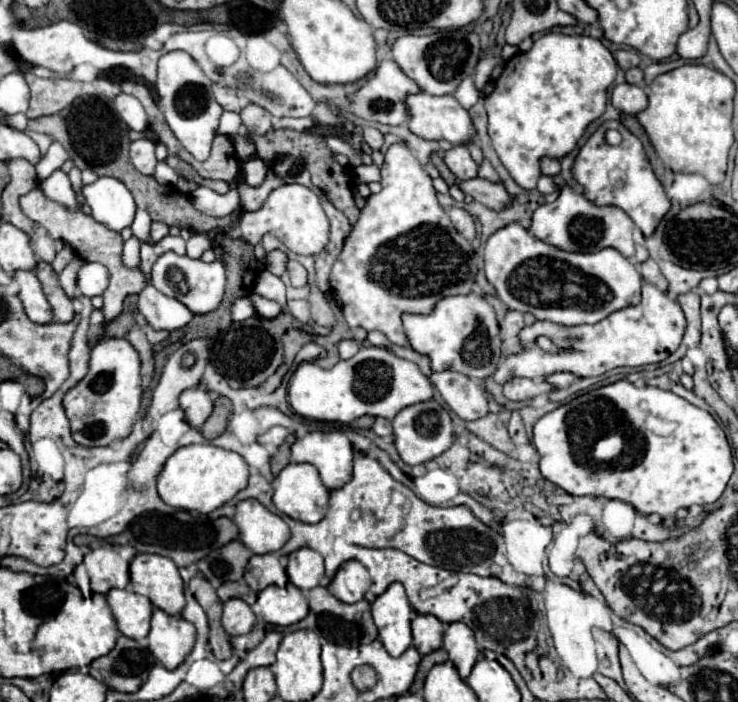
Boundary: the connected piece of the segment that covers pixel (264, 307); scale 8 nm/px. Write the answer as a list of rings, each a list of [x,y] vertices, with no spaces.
[[[250,294],[250,300],[252,300],[252,304],[254,304],[254,308],[256,308],[256,312],[262,316],[262,318],[276,318],[278,314],[282,314],[284,310],[282,310],[282,306],[278,304],[278,302],[274,302],[274,300],[268,300],[268,298],[262,298],[260,294]]]

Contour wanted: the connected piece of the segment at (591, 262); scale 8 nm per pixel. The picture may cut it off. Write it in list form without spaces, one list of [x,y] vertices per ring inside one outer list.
[[[508,224],[500,230],[496,230],[484,250],[484,264],[486,264],[486,278],[496,288],[496,294],[510,310],[520,312],[532,312],[538,320],[550,320],[560,322],[564,326],[576,326],[576,324],[596,324],[608,314],[632,306],[640,302],[640,272],[630,264],[628,258],[624,258],[618,250],[604,248],[594,254],[588,252],[566,252],[552,244],[546,244],[532,236],[526,228],[520,224]]]

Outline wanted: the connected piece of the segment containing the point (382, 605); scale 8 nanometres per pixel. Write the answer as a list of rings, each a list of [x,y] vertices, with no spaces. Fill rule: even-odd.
[[[400,582],[390,584],[388,590],[372,602],[372,617],[378,628],[377,639],[390,656],[400,656],[412,644],[412,606]]]

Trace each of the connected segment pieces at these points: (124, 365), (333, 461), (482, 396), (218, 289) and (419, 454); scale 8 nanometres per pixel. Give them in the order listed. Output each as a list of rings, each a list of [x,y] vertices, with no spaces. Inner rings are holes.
[[[100,338],[92,350],[88,374],[64,396],[72,436],[82,446],[108,446],[132,432],[142,400],[140,356],[126,338]]]
[[[310,432],[302,440],[296,440],[292,446],[292,460],[294,462],[308,462],[318,468],[320,478],[328,490],[342,488],[346,482],[352,480],[352,444],[344,432]]]
[[[452,370],[436,372],[430,380],[462,420],[478,420],[488,414],[488,394],[476,380]]]
[[[166,252],[152,266],[150,284],[154,288],[158,288],[162,294],[180,300],[192,314],[210,314],[220,306],[220,302],[224,298],[226,270],[220,260],[204,262],[204,260],[192,260],[186,254],[180,256],[174,252]]]
[[[420,402],[420,404],[406,406],[402,412],[396,414],[392,426],[394,426],[396,450],[406,464],[428,462],[428,460],[440,456],[442,452],[446,452],[454,442],[452,418],[438,402]]]

